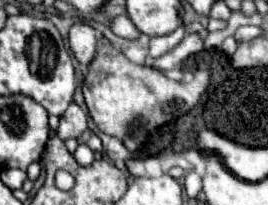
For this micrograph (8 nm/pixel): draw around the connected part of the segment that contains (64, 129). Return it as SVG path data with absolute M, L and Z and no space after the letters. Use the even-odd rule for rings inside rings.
M72 102L64 116L60 116L60 126L58 126L58 136L62 140L66 138L78 138L86 130L86 114L84 110Z

